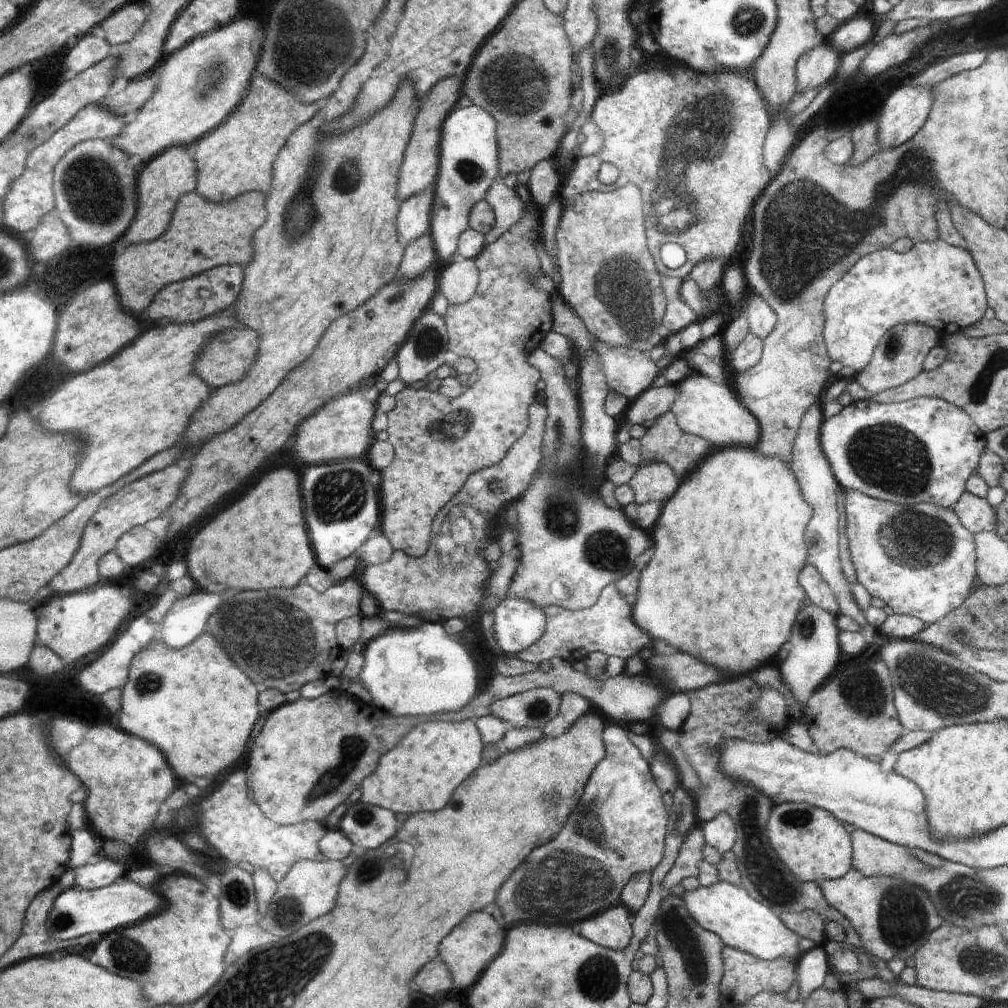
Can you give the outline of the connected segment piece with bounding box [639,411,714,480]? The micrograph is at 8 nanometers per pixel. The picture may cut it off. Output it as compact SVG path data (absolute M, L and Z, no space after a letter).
M671 411L656 418L655 423L646 430L646 433L639 441L642 464L650 462L668 464L675 472L676 478L680 480L684 479L686 472L690 472L696 466L698 460L704 460L708 456L708 452L714 450L714 446L707 439L683 431Z

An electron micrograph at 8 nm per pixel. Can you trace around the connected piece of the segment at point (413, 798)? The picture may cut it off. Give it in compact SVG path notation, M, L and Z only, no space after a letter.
M472 719L418 722L395 749L380 758L379 768L363 782L360 802L395 811L403 818L444 808L458 784L480 767L480 736Z

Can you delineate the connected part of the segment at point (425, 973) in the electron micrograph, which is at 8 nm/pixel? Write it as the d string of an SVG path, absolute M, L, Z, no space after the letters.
M436 958L436 960L428 962L428 966L424 966L424 970L420 970L420 974L416 974L416 986L424 994L436 996L436 992L446 994L454 989L455 983L448 966L440 958Z

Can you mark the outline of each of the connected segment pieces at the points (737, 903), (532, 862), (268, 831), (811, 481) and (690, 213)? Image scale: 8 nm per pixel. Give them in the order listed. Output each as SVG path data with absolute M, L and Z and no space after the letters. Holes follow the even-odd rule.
M720 881L710 888L698 886L696 890L686 891L682 896L688 914L696 920L700 927L723 939L724 944L746 954L756 956L756 959L766 961L776 958L798 958L798 936L795 932L780 922L771 908L762 906L741 886L734 886L730 882Z
M609 724L603 731L603 742L608 742L608 758L596 767L584 790L583 797L572 810L572 822L566 824L568 830L556 838L556 842L548 842L548 846L540 846L532 858L528 858L528 866L520 866L520 874L500 890L500 902L496 902L502 910L502 916L508 924L514 922L540 922L540 924L570 924L574 920L586 920L606 910L604 906L614 906L618 902L620 890L634 874L648 872L660 865L666 853L666 824L668 814L664 808L662 794L650 774L648 762L642 758L640 750L630 742L624 728L618 724Z
M236 770L212 796L202 802L202 823L196 831L211 846L219 850L222 859L231 863L246 862L254 868L264 868L278 884L292 866L300 860L326 860L319 850L319 842L328 832L326 826L318 822L300 822L294 826L278 825L258 810L253 796L248 796L246 776Z
M816 403L808 410L807 415L803 418L802 424L799 426L799 433L796 434L795 445L792 446L792 454L790 458L790 470L795 474L796 482L799 482L800 490L803 492L804 502L812 507L812 519L808 522L808 536L806 540L812 544L810 552L812 556L812 565L820 576L824 578L827 586L830 586L834 600L838 604L840 615L852 618L861 629L866 628L867 618L860 610L854 596L852 594L850 582L846 579L843 572L843 566L840 563L839 556L839 514L836 508L838 500L836 500L836 491L839 490L839 484L832 474L832 470L824 452L822 452L820 444L820 430L823 422L822 406Z
M678 66L650 70L646 74L631 72L624 86L603 92L592 108L589 117L604 138L604 148L596 156L579 157L568 174L563 176L559 189L563 204L574 202L578 194L586 191L610 190L624 184L636 184L642 191L647 245L660 274L684 280L694 272L696 265L708 258L728 260L740 242L742 222L770 182L762 148L771 128L767 108L768 103L759 86L756 86L751 72L696 74L690 68ZM603 162L619 170L620 177L614 184L602 184L598 180ZM664 242L677 243L684 248L684 266L669 270L660 262L658 252Z

